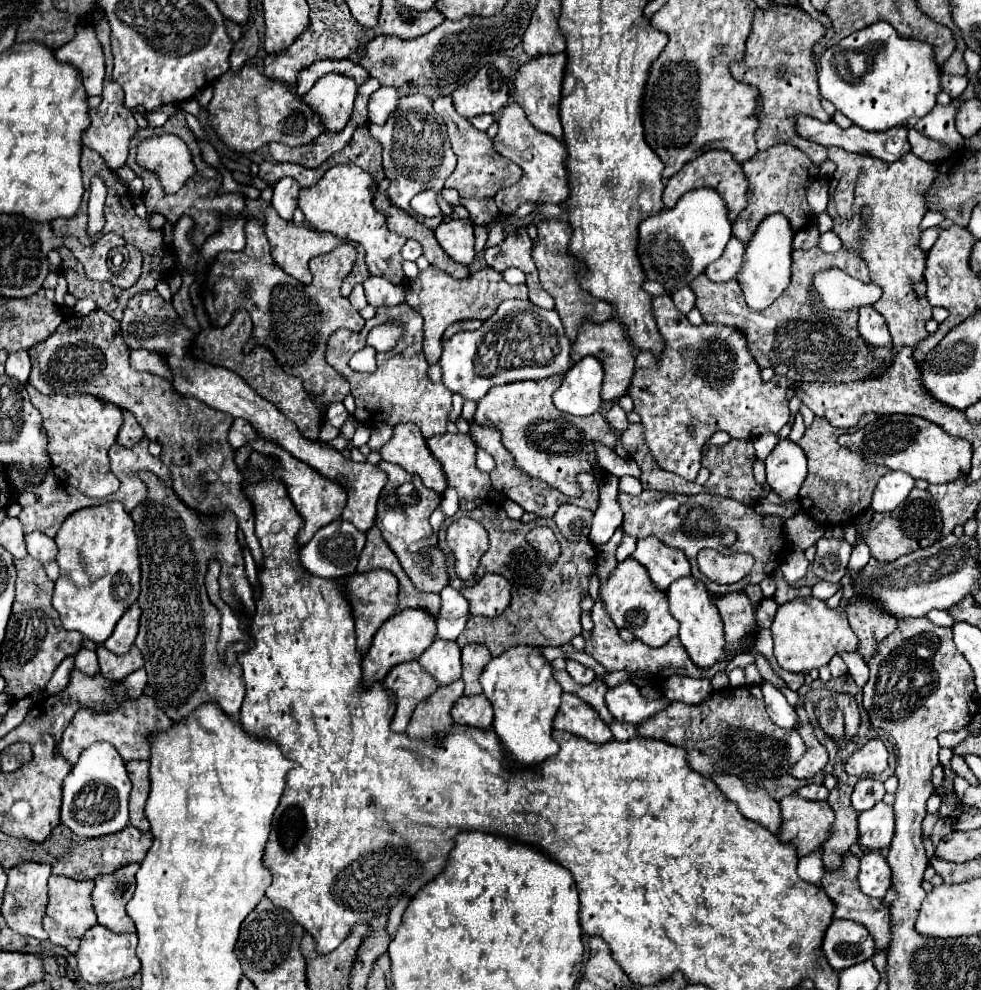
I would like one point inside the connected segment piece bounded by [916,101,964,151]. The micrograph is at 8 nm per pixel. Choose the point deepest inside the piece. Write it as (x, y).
(939, 125)

